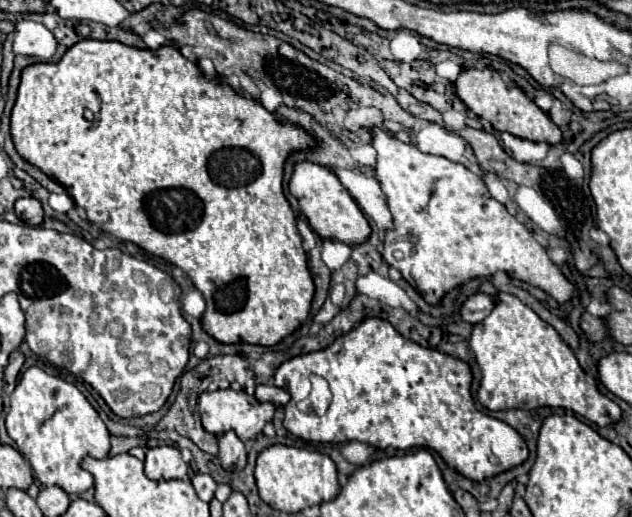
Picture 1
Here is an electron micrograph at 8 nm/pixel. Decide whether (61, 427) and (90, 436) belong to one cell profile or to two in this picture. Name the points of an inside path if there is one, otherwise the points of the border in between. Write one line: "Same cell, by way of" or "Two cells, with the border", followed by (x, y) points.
Same cell, by way of (77, 429)

